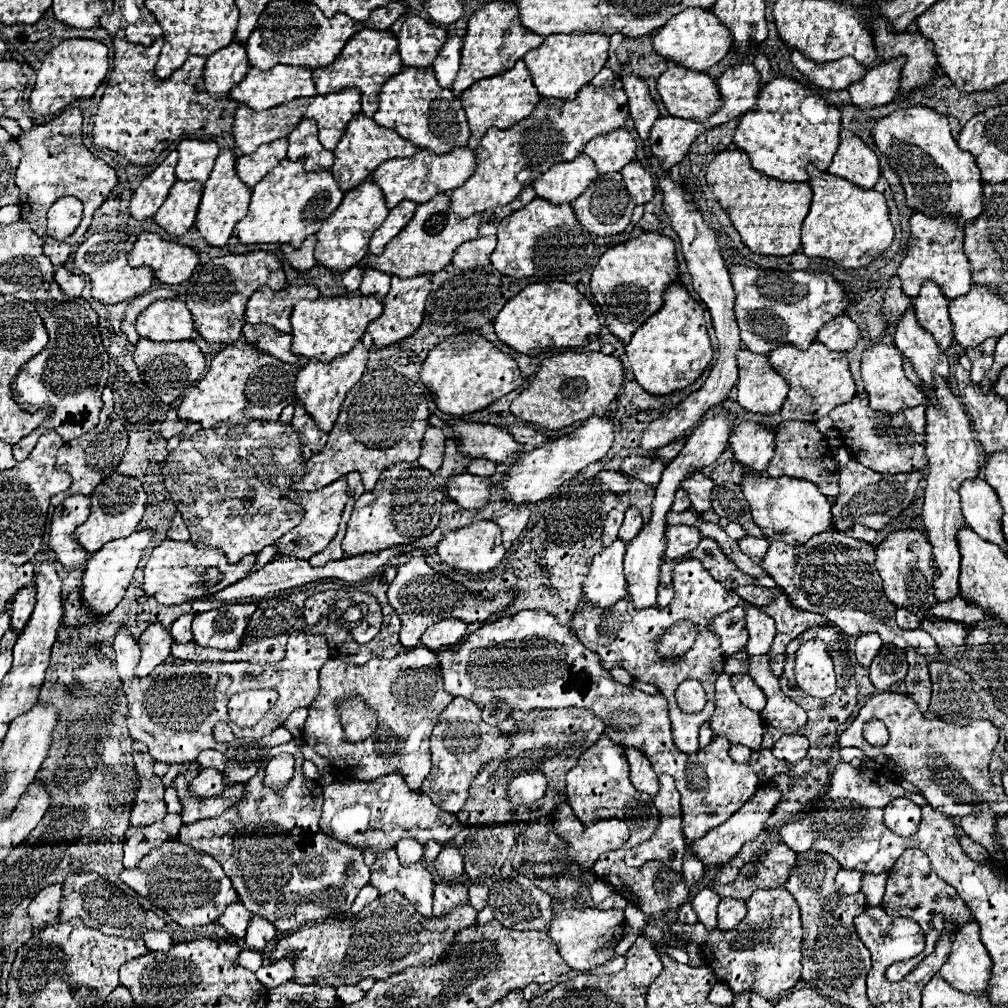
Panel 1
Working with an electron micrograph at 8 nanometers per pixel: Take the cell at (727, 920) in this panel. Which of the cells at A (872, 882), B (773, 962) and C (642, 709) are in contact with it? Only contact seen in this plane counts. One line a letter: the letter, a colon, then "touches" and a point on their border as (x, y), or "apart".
A: apart
B: touches (738, 923)
C: apart

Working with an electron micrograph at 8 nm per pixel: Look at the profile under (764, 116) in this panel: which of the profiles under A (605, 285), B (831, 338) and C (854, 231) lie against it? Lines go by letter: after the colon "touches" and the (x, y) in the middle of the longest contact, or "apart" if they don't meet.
A: apart
B: apart
C: touches (816, 168)

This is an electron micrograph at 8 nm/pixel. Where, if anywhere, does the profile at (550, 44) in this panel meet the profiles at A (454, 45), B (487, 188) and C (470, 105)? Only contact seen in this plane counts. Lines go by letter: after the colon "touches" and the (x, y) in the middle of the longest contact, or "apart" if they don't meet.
A: apart
B: touches (566, 98)
C: touches (532, 79)

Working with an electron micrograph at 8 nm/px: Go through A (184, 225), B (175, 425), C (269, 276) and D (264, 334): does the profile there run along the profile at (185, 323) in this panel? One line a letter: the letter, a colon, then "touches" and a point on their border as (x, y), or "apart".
A: apart
B: apart
C: touches (190, 314)
D: apart

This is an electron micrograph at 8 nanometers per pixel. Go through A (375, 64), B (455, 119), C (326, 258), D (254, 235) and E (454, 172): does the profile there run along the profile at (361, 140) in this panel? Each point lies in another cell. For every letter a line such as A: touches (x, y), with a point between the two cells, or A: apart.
A: touches (366, 115)
B: touches (396, 132)
C: touches (358, 185)
D: touches (336, 181)
E: touches (392, 158)

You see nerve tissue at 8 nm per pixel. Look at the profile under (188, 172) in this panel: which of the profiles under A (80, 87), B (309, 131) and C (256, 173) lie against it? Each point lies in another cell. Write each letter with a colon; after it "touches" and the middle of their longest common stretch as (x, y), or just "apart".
A: apart
B: apart
C: apart

